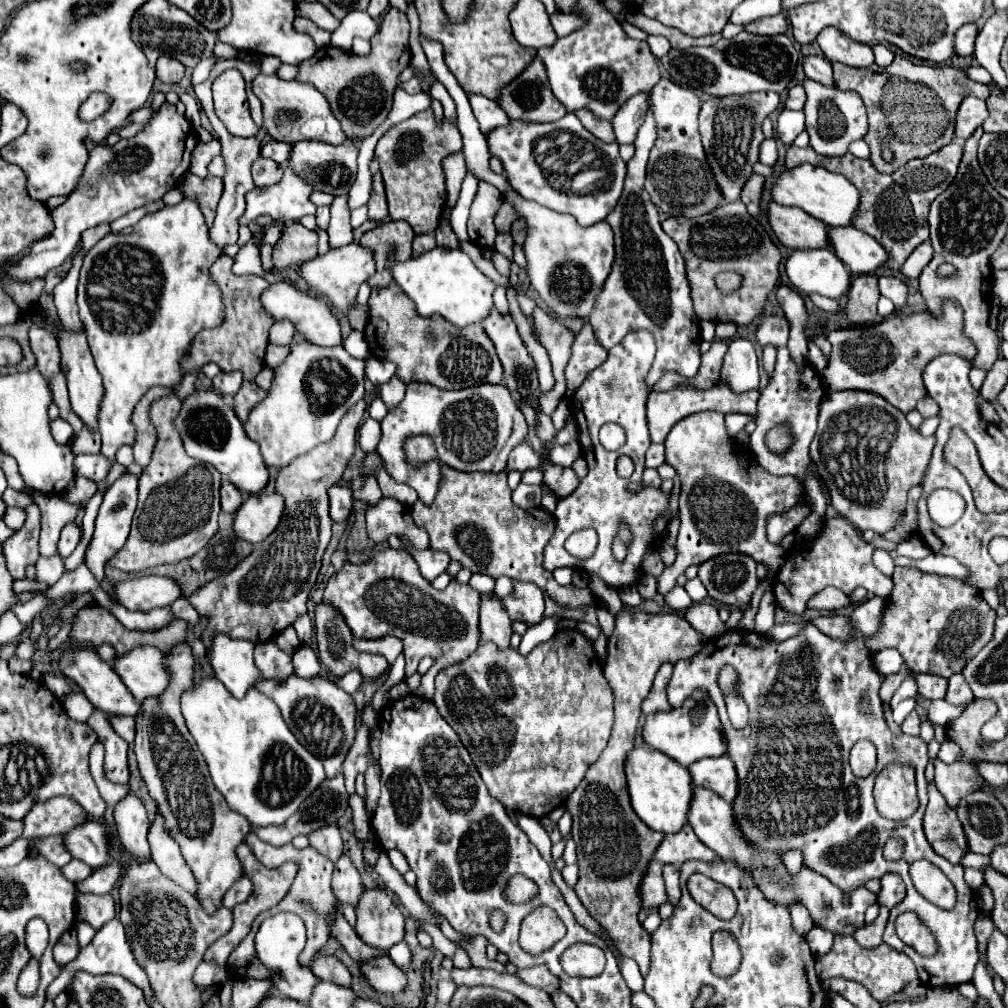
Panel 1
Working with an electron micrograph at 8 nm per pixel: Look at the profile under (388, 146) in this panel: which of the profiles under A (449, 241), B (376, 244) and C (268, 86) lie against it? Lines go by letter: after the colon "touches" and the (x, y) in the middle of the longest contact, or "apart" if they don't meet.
A: touches (438, 224)
B: touches (407, 222)
C: apart

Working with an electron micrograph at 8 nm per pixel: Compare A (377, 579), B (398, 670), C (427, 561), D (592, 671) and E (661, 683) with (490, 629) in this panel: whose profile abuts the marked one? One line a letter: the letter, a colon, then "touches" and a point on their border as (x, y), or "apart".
A: touches (478, 618)
B: apart
C: apart
D: touches (495, 645)
E: apart

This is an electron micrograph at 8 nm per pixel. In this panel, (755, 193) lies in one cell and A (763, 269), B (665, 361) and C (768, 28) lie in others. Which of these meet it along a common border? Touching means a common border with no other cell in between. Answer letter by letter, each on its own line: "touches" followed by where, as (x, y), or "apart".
A: touches (747, 209)
B: apart
C: apart

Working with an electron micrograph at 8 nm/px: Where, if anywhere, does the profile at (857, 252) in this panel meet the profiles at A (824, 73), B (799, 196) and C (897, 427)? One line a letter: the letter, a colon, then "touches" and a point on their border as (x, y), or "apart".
A: apart
B: touches (840, 226)
C: apart

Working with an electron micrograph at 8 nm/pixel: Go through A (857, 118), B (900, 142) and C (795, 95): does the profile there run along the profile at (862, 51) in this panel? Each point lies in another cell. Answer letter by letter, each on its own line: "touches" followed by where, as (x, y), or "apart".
A: apart
B: touches (852, 66)
C: apart

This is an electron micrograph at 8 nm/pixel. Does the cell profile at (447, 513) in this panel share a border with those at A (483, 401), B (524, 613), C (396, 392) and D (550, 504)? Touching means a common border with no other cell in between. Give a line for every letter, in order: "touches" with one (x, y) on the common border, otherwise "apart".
A: touches (459, 470)
B: touches (532, 583)
C: apart
D: touches (545, 510)

